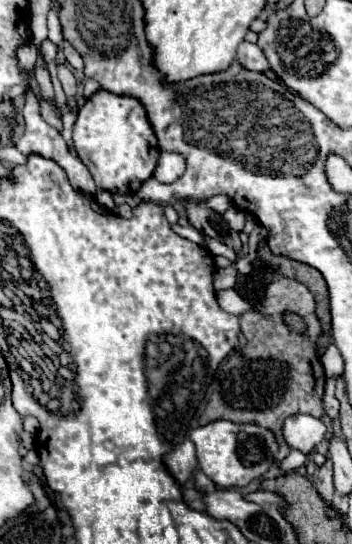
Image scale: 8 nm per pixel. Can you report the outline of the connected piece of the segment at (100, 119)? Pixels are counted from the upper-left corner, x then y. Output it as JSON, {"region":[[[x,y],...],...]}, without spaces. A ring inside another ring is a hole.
{"region":[[[104,89],[96,91],[78,111],[74,147],[100,189],[124,195],[134,195],[138,187],[152,177],[160,157],[158,139],[146,117],[144,105],[136,97],[116,95]]]}

